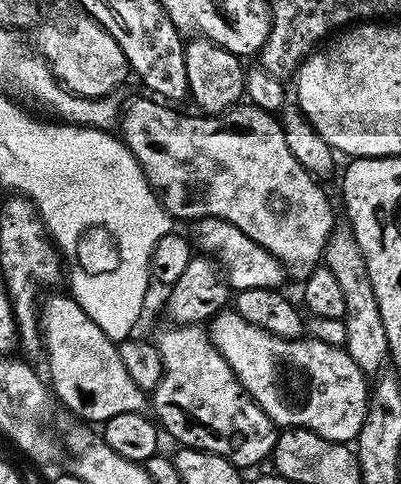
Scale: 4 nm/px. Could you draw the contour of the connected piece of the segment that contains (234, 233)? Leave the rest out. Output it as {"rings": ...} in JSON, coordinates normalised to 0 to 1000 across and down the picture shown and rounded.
{"rings":[[[496,452],[481,463],[484,486],[479,483],[479,502],[486,512],[494,510],[506,529],[534,537],[549,554],[566,587],[586,603],[608,597],[676,597],[701,595],[708,579],[708,554],[693,535],[678,531],[646,502],[628,498],[589,465],[579,465],[556,452]]]}

